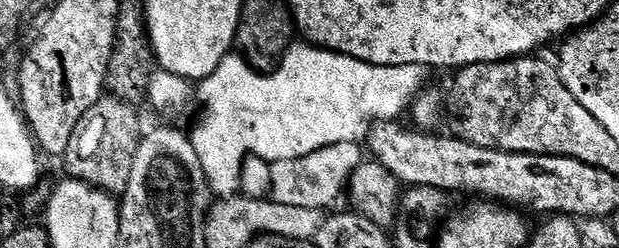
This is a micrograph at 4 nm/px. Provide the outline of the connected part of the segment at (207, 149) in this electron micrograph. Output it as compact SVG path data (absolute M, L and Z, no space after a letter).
M293 44L275 70L257 72L240 57L229 53L198 86L198 98L204 101L204 115L190 133L190 141L200 161L200 170L220 170L216 178L217 195L232 196L240 185L240 165L245 158L261 158L273 164L298 160L334 144L361 141L366 128L377 122L395 122L416 101L417 94L429 85L429 67L422 64L371 66L345 54L335 54L311 44Z

